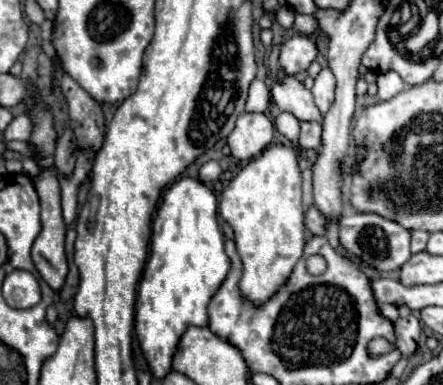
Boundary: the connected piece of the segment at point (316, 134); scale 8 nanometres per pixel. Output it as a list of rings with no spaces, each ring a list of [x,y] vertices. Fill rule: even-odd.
[[[300,122],[300,146],[302,148],[320,148],[320,122]]]

